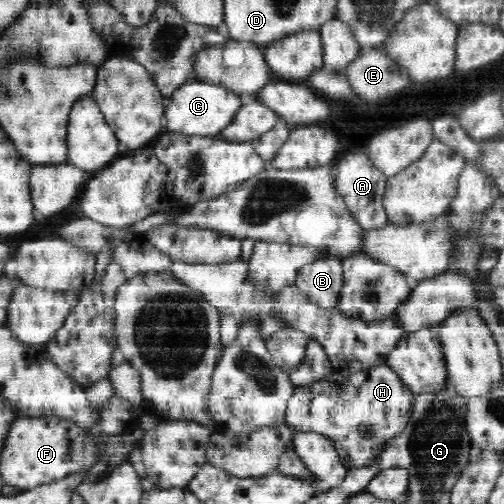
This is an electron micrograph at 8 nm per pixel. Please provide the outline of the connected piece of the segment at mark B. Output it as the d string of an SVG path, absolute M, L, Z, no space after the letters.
M332 255L306 264L298 273L295 286L317 306L338 308L344 286L342 260Z

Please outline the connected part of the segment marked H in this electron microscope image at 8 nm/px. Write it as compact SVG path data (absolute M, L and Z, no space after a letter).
M378 364L352 373L346 382L330 379L295 386L286 408L285 421L294 432L318 432L328 437L334 443L340 461L346 468L363 468L369 467L372 459L384 450L388 442L405 429L406 423L411 419L415 402L415 394L400 380L394 369L390 365Z

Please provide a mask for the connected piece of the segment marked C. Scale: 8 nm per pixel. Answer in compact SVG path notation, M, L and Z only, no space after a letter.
M185 81L168 98L165 106L166 132L183 132L184 134L208 136L224 130L241 109L239 95L224 88L223 85L210 84L208 81Z

